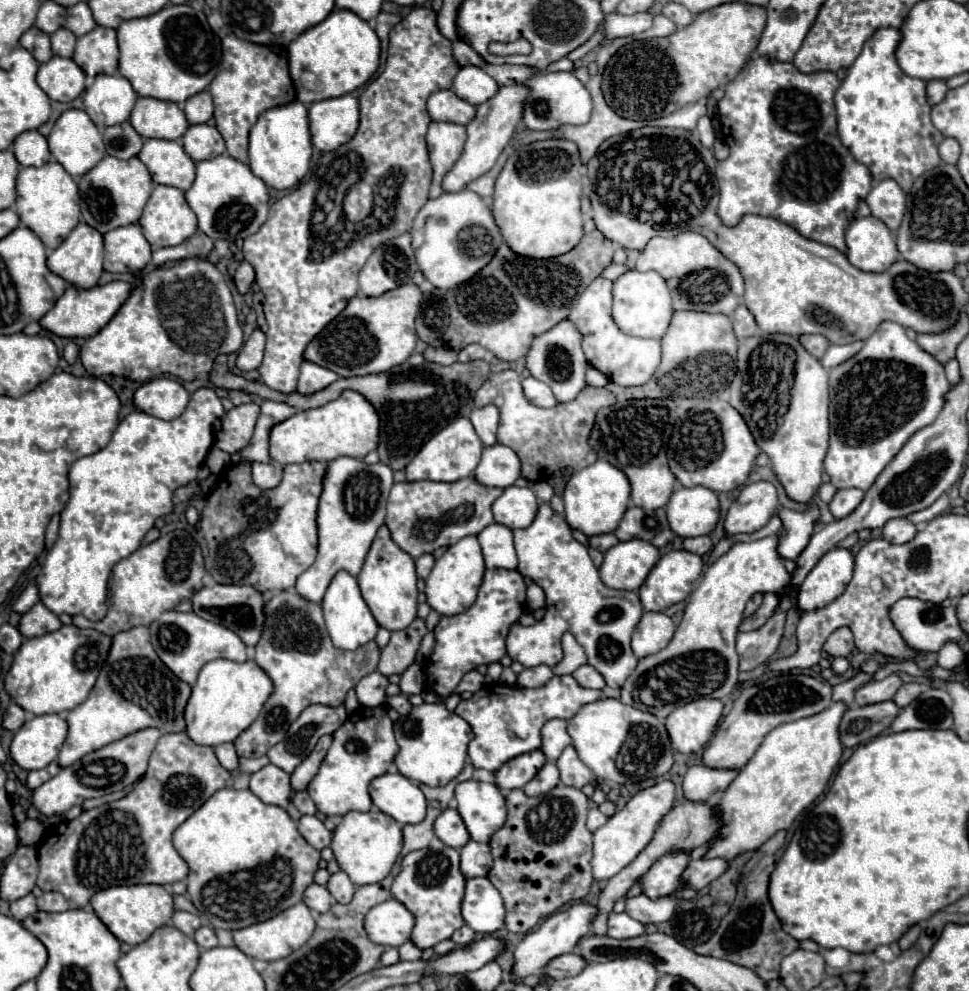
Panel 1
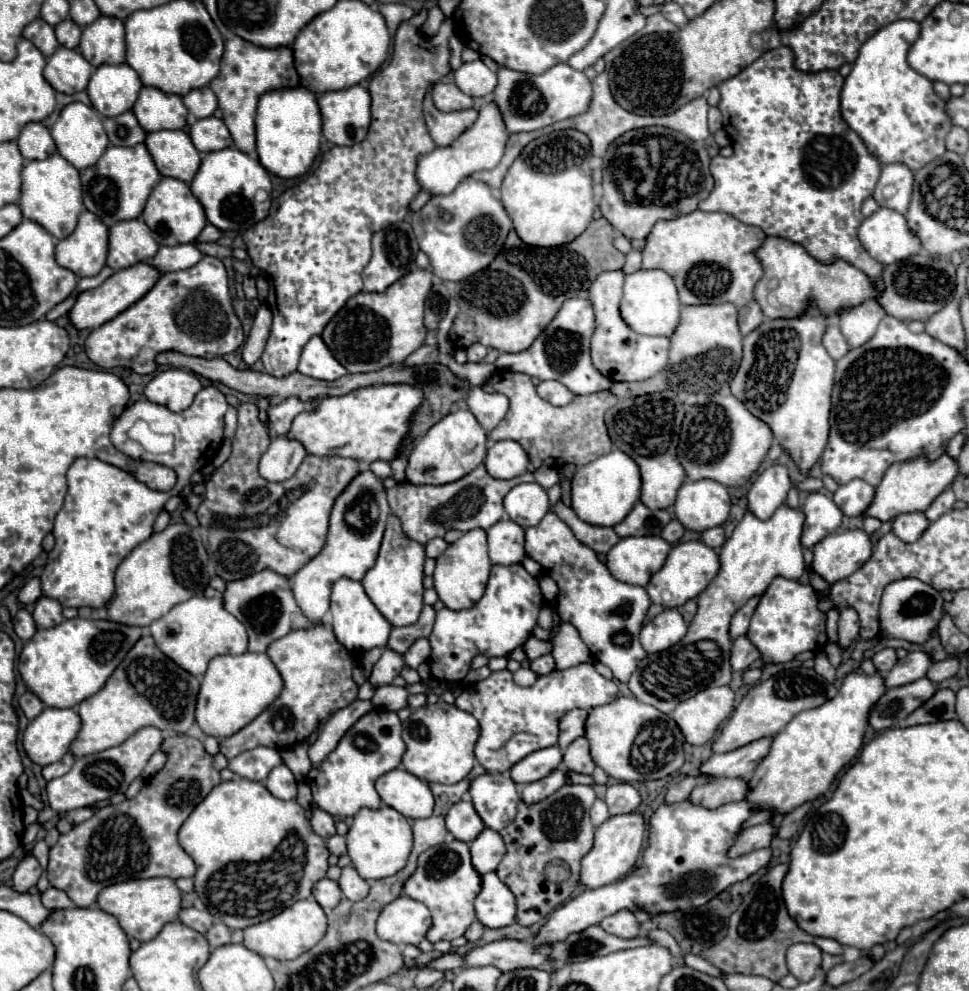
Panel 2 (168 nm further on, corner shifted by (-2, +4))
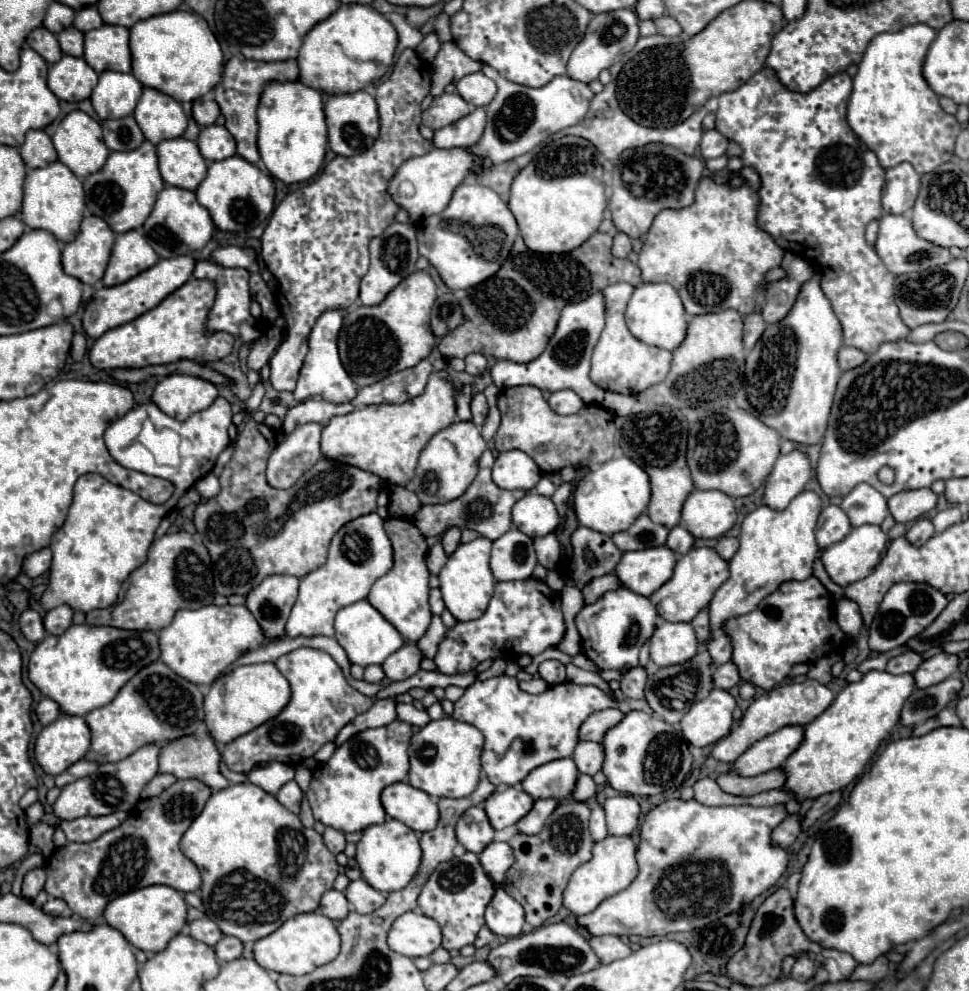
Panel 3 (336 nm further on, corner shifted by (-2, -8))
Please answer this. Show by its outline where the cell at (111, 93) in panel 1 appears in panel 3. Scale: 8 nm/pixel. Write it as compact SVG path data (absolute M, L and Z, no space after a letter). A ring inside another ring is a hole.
M107 70L99 76L99 84L93 88L91 102L101 120L117 120L133 114L141 92L143 86L133 74Z

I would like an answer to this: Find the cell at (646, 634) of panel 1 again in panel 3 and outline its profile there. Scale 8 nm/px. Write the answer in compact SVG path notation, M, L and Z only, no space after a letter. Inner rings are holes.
M663 622L649 640L649 654L657 666L683 664L699 650L691 624Z

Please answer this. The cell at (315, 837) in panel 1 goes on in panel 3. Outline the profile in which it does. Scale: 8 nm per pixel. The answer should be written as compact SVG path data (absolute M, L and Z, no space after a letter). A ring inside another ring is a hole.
M325 828L325 832L323 832L323 842L325 842L325 846L327 846L333 854L343 852L343 848L345 848L343 832L339 832L339 830L335 830L335 828Z

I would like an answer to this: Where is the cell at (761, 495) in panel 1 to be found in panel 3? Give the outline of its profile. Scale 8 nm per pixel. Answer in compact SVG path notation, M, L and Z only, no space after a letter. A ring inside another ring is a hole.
M793 450L787 456L779 456L779 460L773 466L773 472L765 482L763 494L765 504L781 512L805 488L807 480L811 480L813 476L815 474L805 454Z

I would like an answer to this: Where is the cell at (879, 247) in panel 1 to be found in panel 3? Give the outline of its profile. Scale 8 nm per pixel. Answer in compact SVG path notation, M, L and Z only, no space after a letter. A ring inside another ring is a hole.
M893 214L881 216L879 234L877 234L873 248L875 248L877 256L883 260L885 268L895 276L907 274L907 272L921 272L921 270L927 270L927 268L933 268L933 266L947 264L951 260L951 254L949 254L947 248L937 248L937 246L921 240L915 234L911 220L907 216L893 216Z

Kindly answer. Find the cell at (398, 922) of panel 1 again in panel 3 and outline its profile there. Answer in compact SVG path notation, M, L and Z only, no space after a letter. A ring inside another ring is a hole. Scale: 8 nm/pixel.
M417 910L405 912L391 924L387 944L401 956L429 956L435 948L441 946L441 928L433 918Z

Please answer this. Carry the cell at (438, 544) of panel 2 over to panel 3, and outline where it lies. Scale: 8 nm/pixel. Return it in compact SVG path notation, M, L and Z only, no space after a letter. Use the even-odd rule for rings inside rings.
M451 528L441 536L441 544L443 544L443 550L447 556L451 556L455 552L455 548L459 546L459 536L461 536L461 532L457 528Z

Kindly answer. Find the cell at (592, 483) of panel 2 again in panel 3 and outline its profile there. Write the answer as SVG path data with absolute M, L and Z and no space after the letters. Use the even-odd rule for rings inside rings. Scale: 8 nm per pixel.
M617 456L601 466L591 468L575 488L575 514L579 522L595 532L613 536L627 530L649 504L649 476L627 456Z

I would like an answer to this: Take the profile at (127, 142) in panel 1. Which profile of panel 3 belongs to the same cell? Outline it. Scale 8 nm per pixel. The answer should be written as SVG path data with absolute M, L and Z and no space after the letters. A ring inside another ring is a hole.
M125 116L119 120L105 120L103 122L103 140L109 150L115 152L129 152L139 148L145 142L143 132L139 130L133 116Z

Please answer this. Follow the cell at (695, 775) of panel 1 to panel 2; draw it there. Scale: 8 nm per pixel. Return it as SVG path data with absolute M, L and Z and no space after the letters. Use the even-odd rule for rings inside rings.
M773 736L759 738L751 744L745 744L743 748L725 752L725 754L713 754L707 762L703 762L701 772L709 776L747 776L751 778L759 762L767 756L771 748Z

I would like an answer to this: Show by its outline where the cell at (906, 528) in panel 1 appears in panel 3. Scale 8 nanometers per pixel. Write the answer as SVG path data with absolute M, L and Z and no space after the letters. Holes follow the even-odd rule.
M919 518L919 520L915 520L915 524L907 530L907 534L905 534L905 538L907 538L907 542L911 544L911 546L915 546L915 548L919 548L919 546L923 546L931 536L933 536L933 524L931 524L931 520L929 518Z

